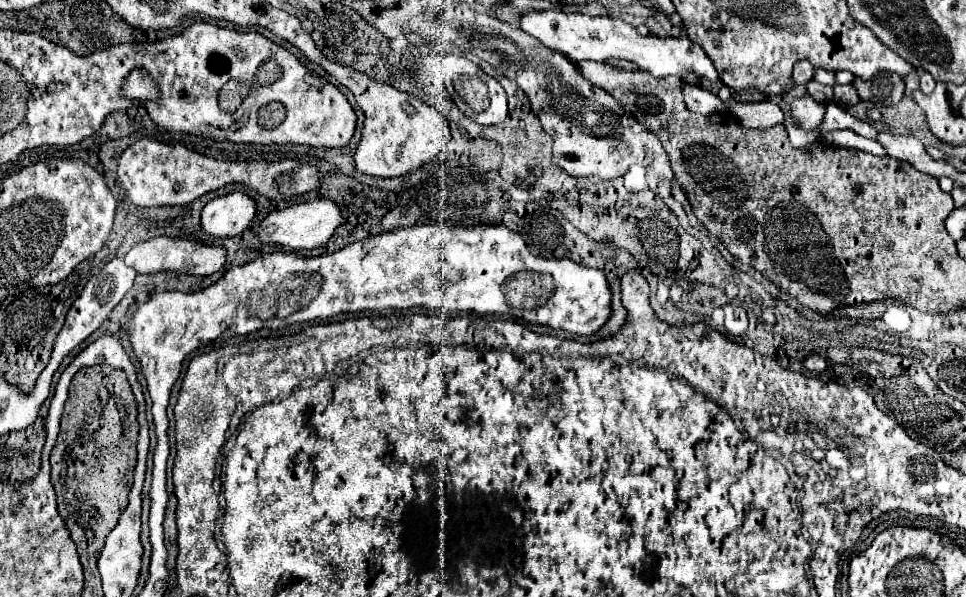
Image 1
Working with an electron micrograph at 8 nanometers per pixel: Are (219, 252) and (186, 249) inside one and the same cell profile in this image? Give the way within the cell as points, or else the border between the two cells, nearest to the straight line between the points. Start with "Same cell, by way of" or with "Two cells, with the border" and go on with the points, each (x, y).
Same cell, by way of (203, 250)

